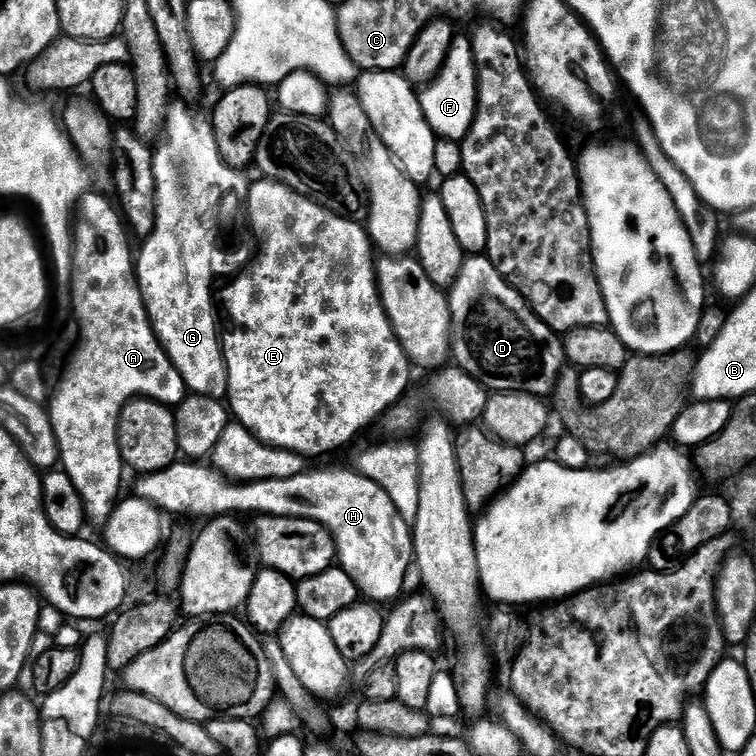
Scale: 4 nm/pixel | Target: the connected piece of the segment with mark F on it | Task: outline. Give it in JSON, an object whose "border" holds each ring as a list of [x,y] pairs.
{"border":[[[457,35],[453,39],[442,70],[419,93],[419,97],[426,122],[432,127],[437,137],[457,142],[463,141],[476,117],[478,99],[476,59],[472,57],[472,42],[467,35]]]}

